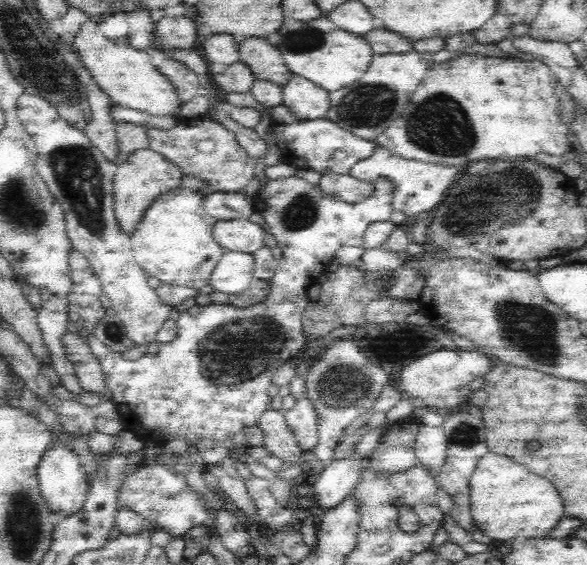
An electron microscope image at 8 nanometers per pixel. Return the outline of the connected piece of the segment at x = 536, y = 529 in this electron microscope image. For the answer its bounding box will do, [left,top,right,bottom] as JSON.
[470,451,565,540]

